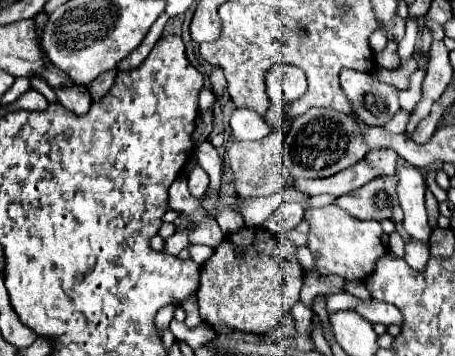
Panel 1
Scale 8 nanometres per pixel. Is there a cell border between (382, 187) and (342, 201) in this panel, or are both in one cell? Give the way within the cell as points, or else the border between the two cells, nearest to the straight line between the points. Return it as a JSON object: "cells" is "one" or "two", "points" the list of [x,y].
{"cells":"one","points":[[364,200]]}

